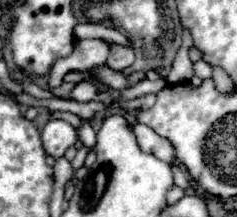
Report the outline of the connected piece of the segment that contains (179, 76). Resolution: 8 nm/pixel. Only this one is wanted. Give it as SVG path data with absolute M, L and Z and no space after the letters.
M183 30L183 46L171 66L171 72L167 76L169 84L179 84L179 82L189 82L193 78L193 62L189 60L187 52L191 48L191 36L189 30Z

